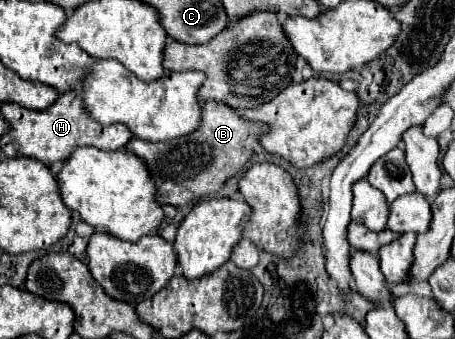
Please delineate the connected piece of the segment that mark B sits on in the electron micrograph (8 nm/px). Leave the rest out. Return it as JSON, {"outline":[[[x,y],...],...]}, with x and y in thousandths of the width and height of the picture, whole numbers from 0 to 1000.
{"outline":[[[453,298],[444,310],[444,351],[444,375],[422,398],[378,410],[369,422],[330,422],[295,404],[277,434],[325,481],[334,528],[352,552],[356,605],[374,599],[387,611],[404,611],[418,599],[435,599],[453,575],[479,569],[492,540],[523,504],[532,504],[536,481],[554,469],[558,428],[571,416],[571,398],[593,386],[585,363],[545,357],[510,316],[475,298]]]}

